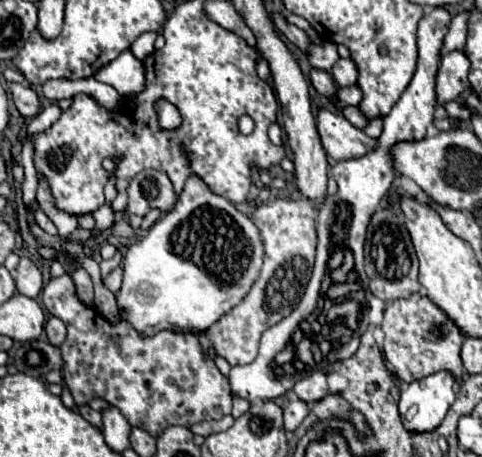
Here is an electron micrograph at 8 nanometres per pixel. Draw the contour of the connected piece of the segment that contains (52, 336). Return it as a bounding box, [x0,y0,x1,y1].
[45,317,65,345]

